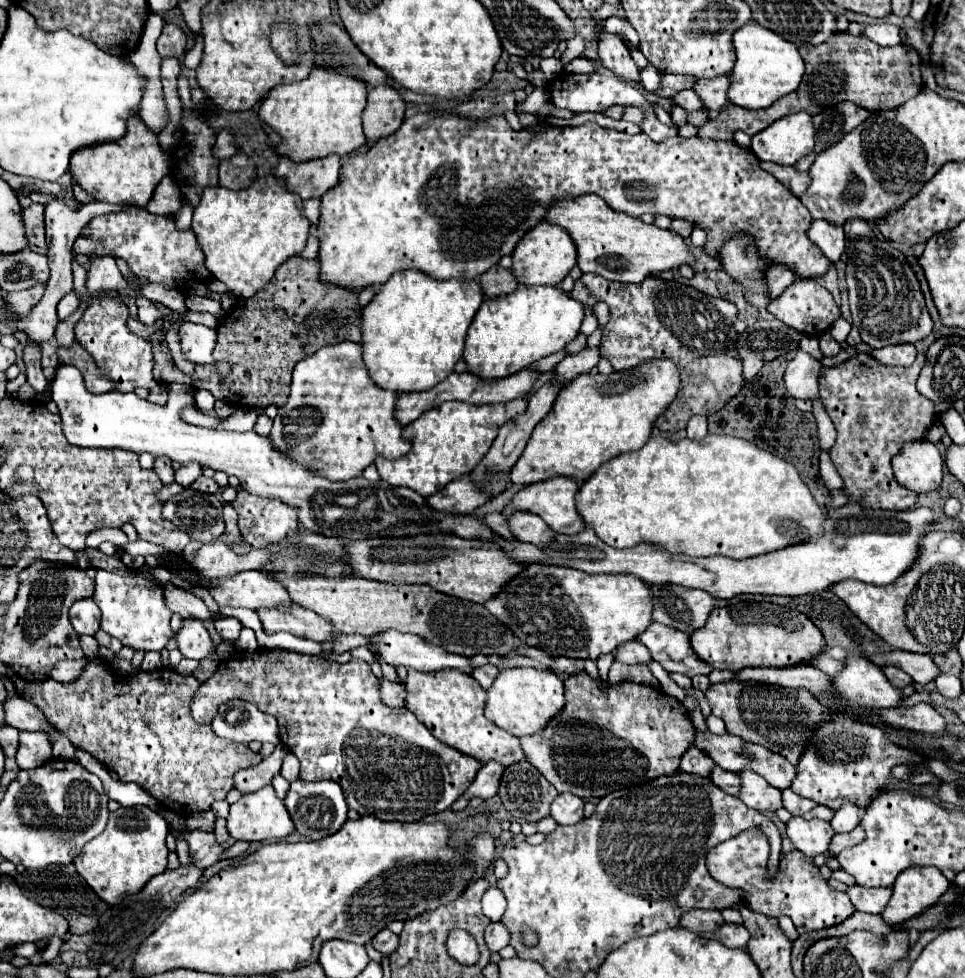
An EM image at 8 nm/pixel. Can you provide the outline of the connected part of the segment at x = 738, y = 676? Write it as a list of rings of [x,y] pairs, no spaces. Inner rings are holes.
[[[797,664],[785,668],[743,668],[735,672],[735,680],[757,680],[787,688],[807,688],[809,692],[827,692],[829,676],[809,664]]]

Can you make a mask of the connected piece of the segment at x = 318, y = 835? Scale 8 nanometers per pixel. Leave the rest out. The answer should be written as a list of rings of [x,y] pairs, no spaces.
[[[295,780],[291,782],[291,788],[283,802],[291,814],[295,830],[309,840],[321,840],[325,836],[331,836],[339,832],[339,828],[347,822],[347,802],[343,790],[339,788],[339,784],[331,780],[319,780],[319,782]]]

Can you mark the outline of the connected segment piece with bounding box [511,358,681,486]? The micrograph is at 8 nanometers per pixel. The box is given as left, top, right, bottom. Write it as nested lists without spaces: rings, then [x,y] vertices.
[[[667,358],[645,360],[643,364],[635,368],[611,372],[609,376],[597,376],[597,378],[591,374],[577,376],[571,384],[567,384],[559,392],[551,412],[535,426],[527,442],[527,448],[523,450],[523,454],[519,456],[517,464],[511,470],[511,482],[527,486],[551,476],[571,476],[579,482],[585,482],[609,458],[627,450],[631,452],[641,448],[649,440],[655,420],[669,408],[679,388],[681,388],[679,368],[675,366],[673,360],[667,360]]]

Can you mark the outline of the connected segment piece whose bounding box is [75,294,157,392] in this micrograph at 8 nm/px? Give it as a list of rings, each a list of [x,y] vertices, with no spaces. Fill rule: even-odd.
[[[93,294],[95,300],[89,304],[89,308],[83,312],[81,320],[75,324],[75,338],[83,348],[93,356],[97,368],[111,380],[113,390],[117,392],[133,392],[135,388],[147,388],[151,390],[157,386],[157,380],[153,378],[153,352],[151,342],[137,338],[127,330],[127,318],[129,310],[125,304],[115,302],[111,298],[97,300],[99,294]]]

